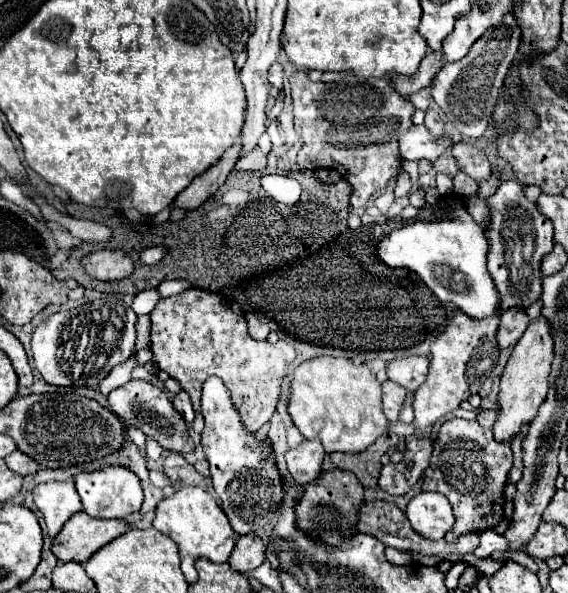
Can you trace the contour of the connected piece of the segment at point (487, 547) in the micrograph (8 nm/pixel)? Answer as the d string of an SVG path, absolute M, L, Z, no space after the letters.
M487 530L487 532L479 534L479 546L473 550L473 554L479 558L487 558L487 556L491 556L491 552L505 550L505 548L507 548L507 540L499 534L495 534L493 530Z

